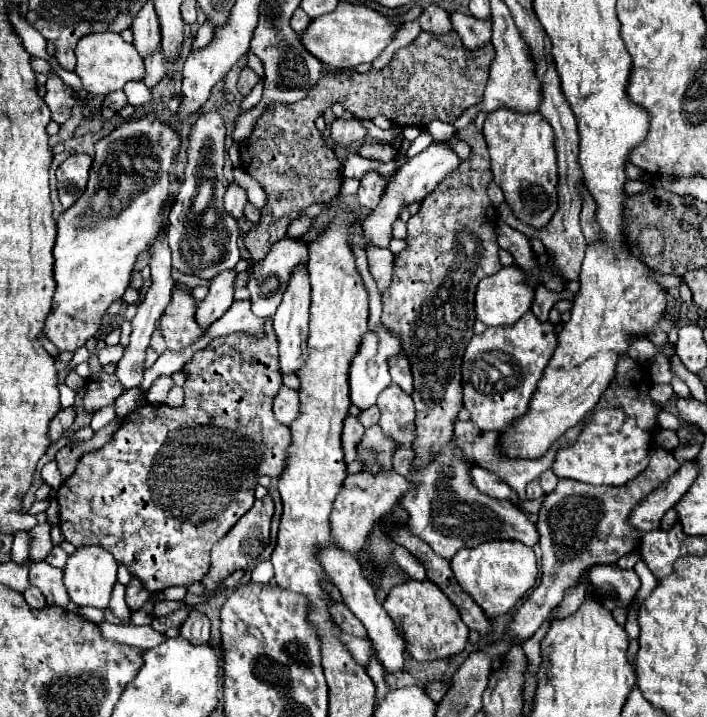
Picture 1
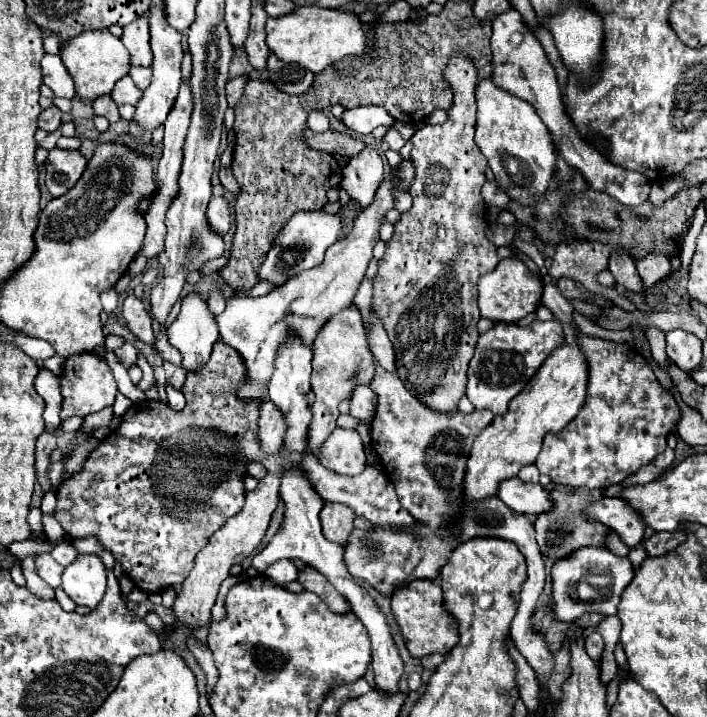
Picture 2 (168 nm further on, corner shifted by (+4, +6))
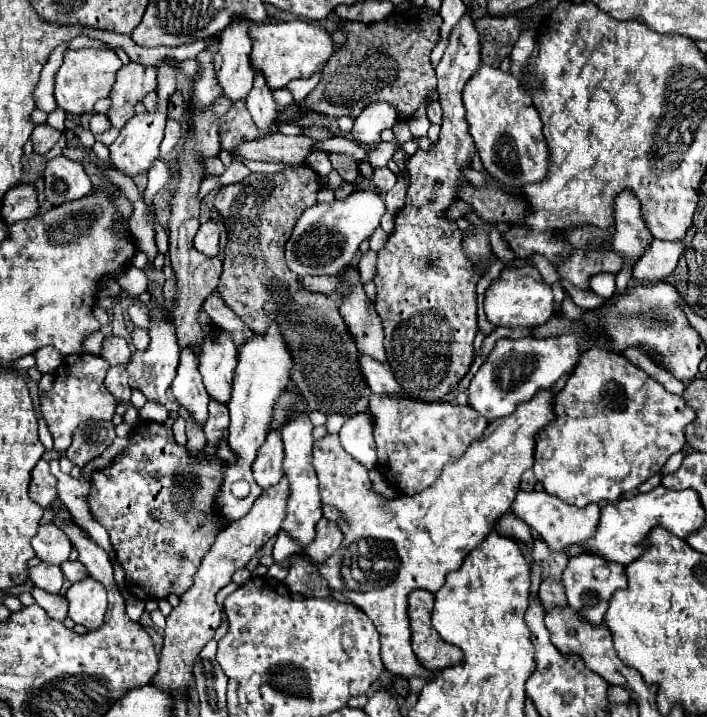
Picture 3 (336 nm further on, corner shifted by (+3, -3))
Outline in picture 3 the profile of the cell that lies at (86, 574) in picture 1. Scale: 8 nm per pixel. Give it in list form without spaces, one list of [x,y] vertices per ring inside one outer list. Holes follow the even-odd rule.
[[[85,578],[75,582],[65,596],[69,600],[69,618],[75,624],[83,624],[87,630],[97,630],[103,624],[103,616],[107,612],[107,596],[105,588],[97,580]]]

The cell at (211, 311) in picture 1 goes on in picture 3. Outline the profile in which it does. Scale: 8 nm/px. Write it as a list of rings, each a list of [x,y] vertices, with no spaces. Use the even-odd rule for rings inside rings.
[[[181,350],[181,360],[177,376],[171,384],[171,392],[177,398],[179,406],[183,406],[189,412],[191,420],[197,426],[205,426],[209,396],[197,366],[199,366],[199,356],[195,356],[191,350]]]

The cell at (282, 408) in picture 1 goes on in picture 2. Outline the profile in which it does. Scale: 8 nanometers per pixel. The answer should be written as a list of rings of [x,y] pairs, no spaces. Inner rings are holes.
[[[270,399],[264,401],[262,409],[260,409],[260,429],[258,429],[258,437],[260,443],[264,447],[264,453],[274,453],[276,449],[282,447],[284,441],[284,433],[286,433],[286,419],[284,413],[280,411],[280,407],[276,403],[272,403]]]

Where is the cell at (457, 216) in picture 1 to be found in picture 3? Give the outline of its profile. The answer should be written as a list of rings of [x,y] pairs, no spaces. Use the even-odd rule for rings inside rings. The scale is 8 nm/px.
[[[467,10],[463,18],[453,26],[449,36],[449,46],[437,66],[437,92],[439,104],[443,108],[443,124],[439,142],[433,144],[429,152],[417,150],[409,158],[407,174],[411,178],[411,186],[407,190],[405,206],[395,216],[395,230],[389,236],[385,248],[377,254],[377,300],[375,310],[383,322],[385,334],[385,354],[387,362],[401,382],[403,392],[411,398],[419,400],[439,400],[449,390],[453,390],[459,380],[467,374],[473,360],[473,338],[477,334],[477,294],[475,286],[481,280],[481,272],[473,268],[473,264],[465,258],[461,250],[461,230],[455,222],[443,220],[441,212],[457,200],[457,182],[465,178],[463,168],[469,168],[469,158],[475,154],[475,142],[469,134],[469,124],[465,120],[465,106],[461,100],[461,90],[467,80],[481,66],[481,42],[479,34],[473,26],[473,18]]]

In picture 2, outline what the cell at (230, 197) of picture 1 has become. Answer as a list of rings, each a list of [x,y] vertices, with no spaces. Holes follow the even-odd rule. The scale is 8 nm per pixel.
[[[212,197],[206,217],[210,221],[210,225],[220,233],[226,235],[230,229],[230,205],[224,197]]]

